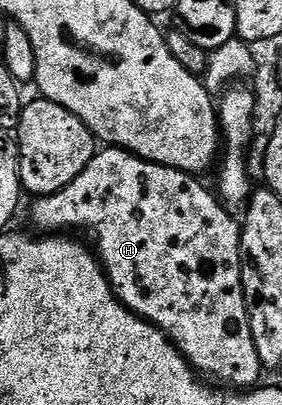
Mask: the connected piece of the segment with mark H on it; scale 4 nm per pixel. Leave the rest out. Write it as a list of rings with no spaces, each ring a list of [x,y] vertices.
[[[108,146],[91,158],[87,168],[68,187],[52,195],[40,195],[32,202],[35,204],[31,207],[31,223],[36,227],[32,228],[39,233],[67,233],[70,232],[70,227],[75,231],[81,230],[82,227],[88,227],[95,234],[96,244],[94,243],[94,246],[97,248],[99,262],[102,263],[104,271],[107,272],[107,279],[111,282],[112,289],[115,290],[115,296],[134,315],[139,315],[167,334],[167,338],[187,358],[187,362],[195,368],[196,372],[202,373],[204,376],[212,375],[213,378],[223,382],[220,384],[230,385],[235,389],[251,389],[260,382],[259,374],[264,374],[265,369],[257,357],[257,345],[253,345],[253,329],[249,325],[249,313],[243,292],[243,254],[239,248],[241,223],[238,218],[234,219],[227,212],[230,210],[220,202],[212,188],[210,191],[205,184],[199,182],[203,181],[186,171],[179,171],[176,167],[150,163],[148,159],[141,159],[138,155],[131,154],[130,151]]]

